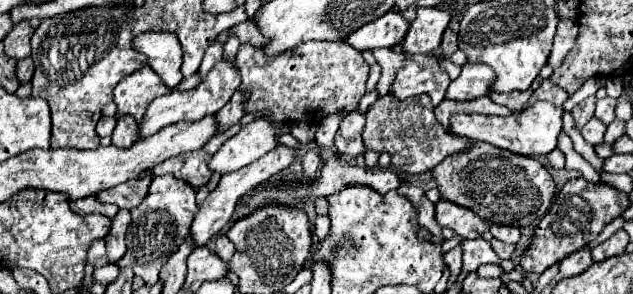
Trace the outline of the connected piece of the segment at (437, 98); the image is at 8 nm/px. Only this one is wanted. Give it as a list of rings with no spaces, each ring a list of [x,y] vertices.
[[[407,55],[405,65],[399,69],[391,91],[397,99],[407,99],[419,93],[427,93],[434,107],[437,107],[447,91],[449,75],[443,67],[439,67],[439,59],[435,55]]]

